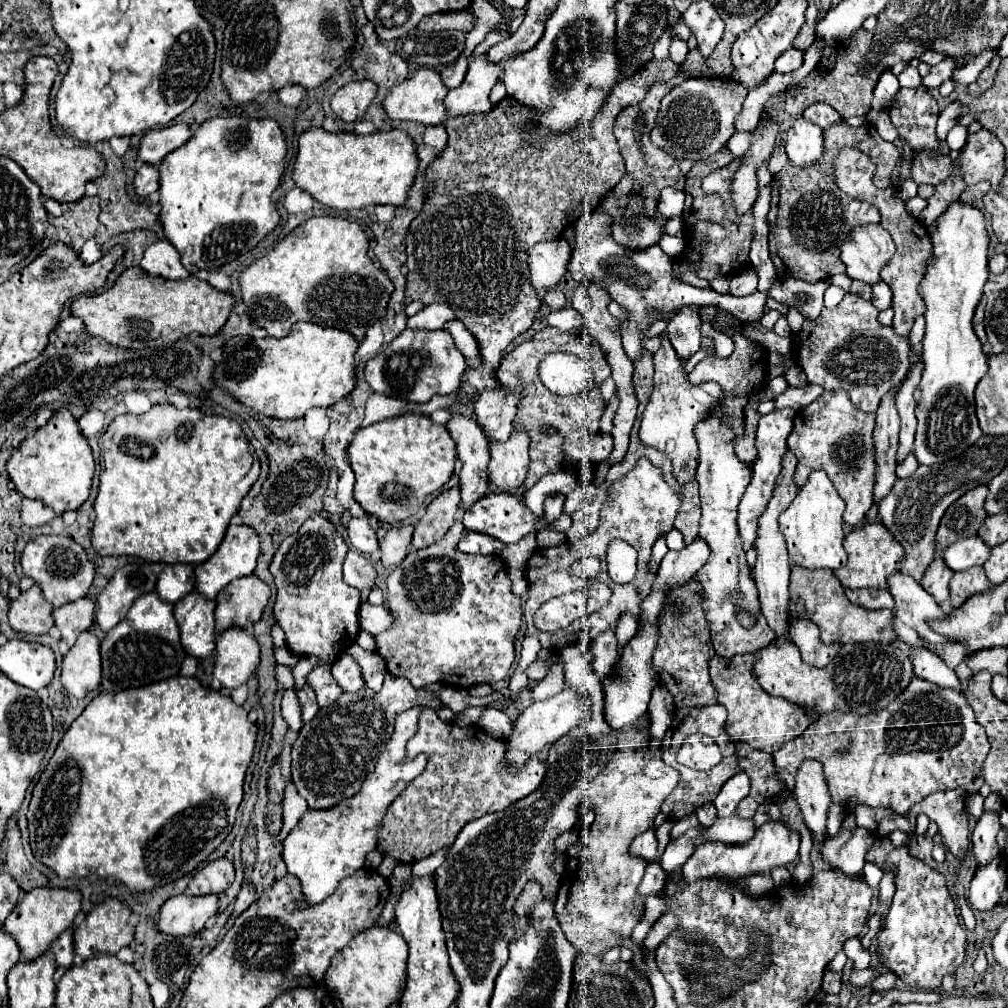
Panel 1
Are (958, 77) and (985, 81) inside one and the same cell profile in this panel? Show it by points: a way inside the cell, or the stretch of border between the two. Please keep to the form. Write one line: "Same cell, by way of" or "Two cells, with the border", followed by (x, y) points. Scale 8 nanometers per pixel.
Two cells, with the border (968, 88), (980, 76), (980, 73), (985, 69), (985, 66), (988, 66), (988, 63), (992, 60), (994, 49)

